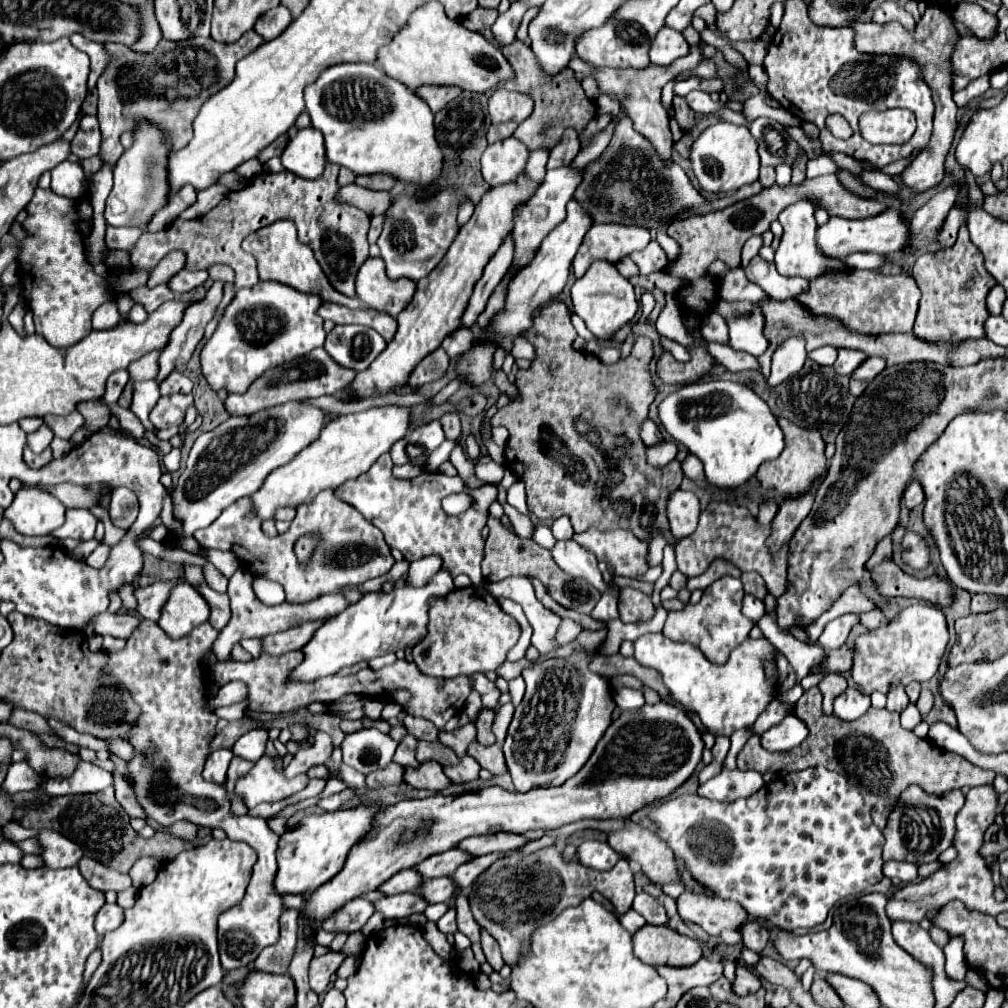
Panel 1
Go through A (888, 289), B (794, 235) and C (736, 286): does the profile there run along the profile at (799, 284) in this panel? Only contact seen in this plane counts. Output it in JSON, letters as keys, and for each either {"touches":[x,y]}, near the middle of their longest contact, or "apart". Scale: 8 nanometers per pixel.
{"A":{"touches":[804,290]},"B":{"touches":[788,275]},"C":{"touches":[755,283]}}

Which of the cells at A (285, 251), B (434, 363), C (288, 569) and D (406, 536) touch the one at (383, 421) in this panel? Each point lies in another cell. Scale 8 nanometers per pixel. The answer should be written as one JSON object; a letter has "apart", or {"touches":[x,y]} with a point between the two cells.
{"A":"apart","B":"apart","C":{"touches":[314,495]},"D":{"touches":[362,472]}}

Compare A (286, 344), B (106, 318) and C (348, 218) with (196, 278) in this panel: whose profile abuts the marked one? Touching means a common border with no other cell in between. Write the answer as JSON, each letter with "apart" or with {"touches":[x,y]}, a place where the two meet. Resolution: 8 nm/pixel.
{"A":"apart","B":"apart","C":{"touches":[195,269]}}

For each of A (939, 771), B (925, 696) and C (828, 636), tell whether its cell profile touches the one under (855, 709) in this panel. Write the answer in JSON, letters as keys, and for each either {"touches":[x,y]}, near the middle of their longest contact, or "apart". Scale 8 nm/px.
{"A":{"touches":[850,720]},"B":"apart","C":"apart"}

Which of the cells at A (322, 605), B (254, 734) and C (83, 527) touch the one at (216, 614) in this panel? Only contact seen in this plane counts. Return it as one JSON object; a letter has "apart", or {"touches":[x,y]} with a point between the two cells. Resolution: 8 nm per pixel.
{"A":{"touches":[230,611]},"B":"apart","C":"apart"}

